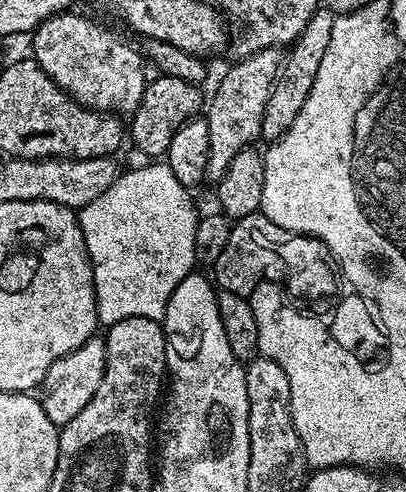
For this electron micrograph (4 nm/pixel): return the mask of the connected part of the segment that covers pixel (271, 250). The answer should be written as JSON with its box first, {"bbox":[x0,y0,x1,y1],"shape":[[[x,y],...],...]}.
{"bbox":[215,212,336,297],"shape":[[[259,212],[251,213],[249,217],[239,218],[230,231],[230,239],[226,239],[226,248],[216,260],[215,284],[223,292],[233,293],[239,297],[255,294],[259,285],[269,281],[285,285],[291,293],[304,293],[304,297],[328,297],[328,293],[336,289],[336,281],[332,281],[332,269],[336,265],[328,265],[328,248],[326,245],[316,245],[316,237],[313,241],[300,241],[300,237],[292,237],[290,233]]]}

